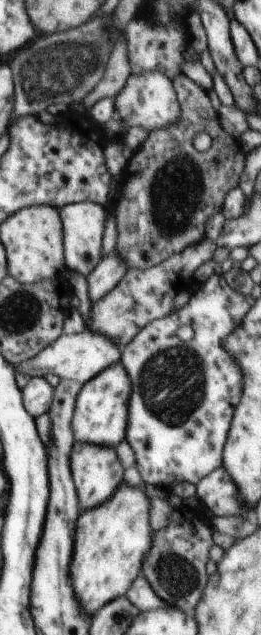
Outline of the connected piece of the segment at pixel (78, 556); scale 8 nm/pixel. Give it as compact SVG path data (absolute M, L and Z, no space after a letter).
M121 482L107 502L83 512L77 522L70 581L84 615L93 616L108 602L125 595L142 572L153 534L149 525L151 502L144 487L145 484L143 487L132 487Z

